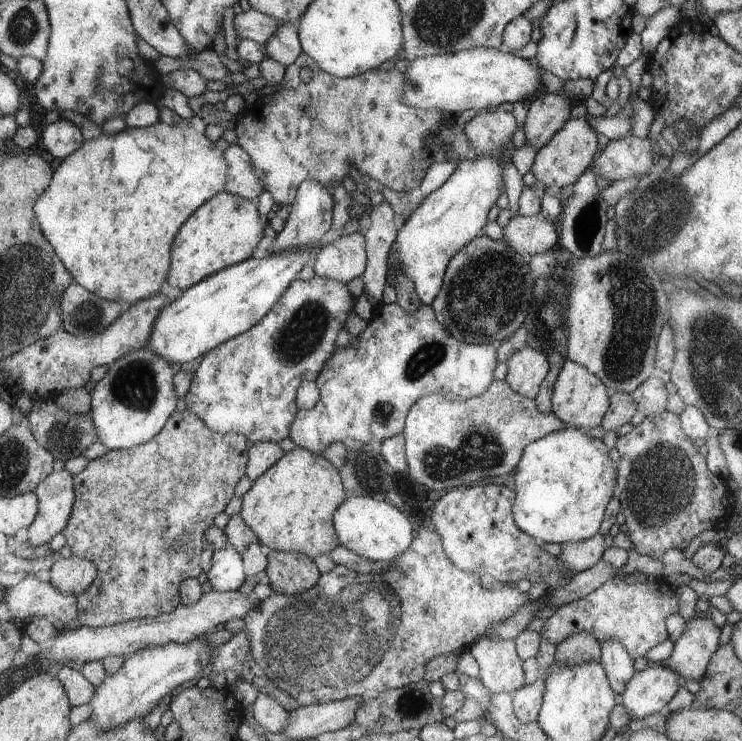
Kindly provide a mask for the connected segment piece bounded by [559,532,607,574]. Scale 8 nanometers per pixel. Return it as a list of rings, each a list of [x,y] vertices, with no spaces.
[[[598,532],[587,541],[562,544],[559,558],[562,558],[567,568],[576,574],[598,564],[606,550],[604,536]]]

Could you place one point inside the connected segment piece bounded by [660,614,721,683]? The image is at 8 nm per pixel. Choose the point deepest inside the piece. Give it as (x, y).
(692, 652)

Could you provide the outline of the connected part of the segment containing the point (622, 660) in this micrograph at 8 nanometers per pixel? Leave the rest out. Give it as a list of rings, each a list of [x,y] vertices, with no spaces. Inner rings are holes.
[[[608,638],[608,642],[601,642],[600,646],[600,661],[606,668],[611,686],[616,694],[622,694],[627,682],[635,676],[634,659],[616,638]]]

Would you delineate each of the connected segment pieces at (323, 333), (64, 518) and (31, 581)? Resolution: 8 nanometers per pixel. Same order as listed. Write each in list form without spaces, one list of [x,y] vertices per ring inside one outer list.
[[[319,276],[306,281],[292,281],[271,312],[258,325],[216,346],[216,350],[210,349],[203,356],[185,395],[186,409],[199,415],[212,430],[220,434],[243,434],[252,444],[264,441],[279,443],[288,438],[291,424],[299,412],[294,400],[296,390],[304,381],[315,381],[335,353],[338,348],[336,339],[340,330],[345,328],[348,310],[353,307],[352,300],[354,295],[350,294],[347,283]]]
[[[66,469],[52,472],[33,490],[39,499],[39,514],[30,525],[27,540],[35,548],[63,532],[75,504],[74,475]]]
[[[34,575],[9,587],[2,602],[8,607],[11,620],[21,621],[22,624],[47,617],[66,626],[77,621],[80,613],[77,597],[56,590],[48,579]]]

